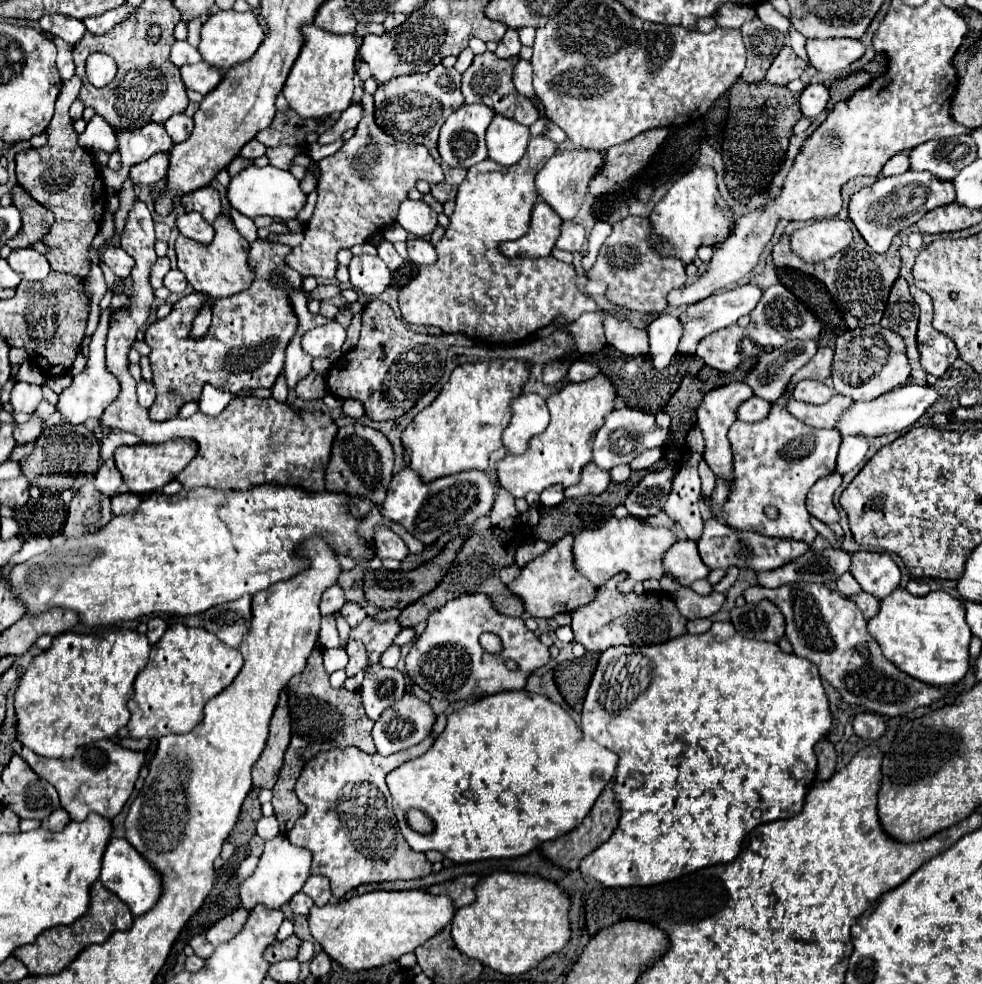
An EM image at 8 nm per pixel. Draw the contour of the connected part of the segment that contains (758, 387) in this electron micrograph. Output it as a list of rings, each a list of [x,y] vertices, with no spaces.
[[[744,340],[742,342],[742,350],[746,352],[746,356],[758,356],[760,360],[758,360],[758,364],[756,364],[756,368],[748,374],[748,378],[746,378],[746,384],[754,390],[754,394],[756,396],[760,396],[760,398],[764,398],[764,400],[768,400],[768,402],[778,402],[782,396],[784,396],[784,392],[788,390],[788,384],[790,384],[790,380],[792,380],[792,376],[804,366],[804,364],[808,364],[810,360],[812,360],[812,356],[816,354],[816,350],[818,350],[818,346],[816,346],[816,342],[814,340],[792,340],[792,342],[788,342],[788,344],[784,344],[784,348],[776,348],[776,350],[772,350],[772,352],[768,352],[768,354],[764,354],[758,346],[754,346],[750,340]]]

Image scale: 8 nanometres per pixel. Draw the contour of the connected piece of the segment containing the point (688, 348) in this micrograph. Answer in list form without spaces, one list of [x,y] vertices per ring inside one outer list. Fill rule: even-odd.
[[[748,282],[748,284],[740,284],[728,292],[722,292],[722,294],[716,294],[716,296],[708,296],[692,306],[688,306],[682,314],[680,314],[680,320],[682,320],[682,326],[684,326],[684,336],[680,338],[680,346],[678,346],[678,352],[680,354],[694,354],[696,352],[696,344],[708,336],[710,332],[716,332],[720,328],[726,328],[726,326],[732,326],[736,324],[736,320],[744,314],[750,314],[752,308],[758,304],[758,300],[762,298],[762,288],[754,282]]]

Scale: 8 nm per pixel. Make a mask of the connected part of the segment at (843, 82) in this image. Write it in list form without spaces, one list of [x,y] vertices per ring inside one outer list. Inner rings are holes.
[[[856,72],[856,74],[850,74],[848,78],[840,78],[832,84],[830,88],[830,110],[834,108],[836,102],[840,100],[848,100],[854,96],[854,92],[858,92],[858,88],[866,88],[868,84],[872,82],[872,76],[868,72]]]

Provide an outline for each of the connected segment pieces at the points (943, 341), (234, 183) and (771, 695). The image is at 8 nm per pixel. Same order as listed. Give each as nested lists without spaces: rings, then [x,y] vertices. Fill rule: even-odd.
[[[910,286],[910,294],[920,308],[920,324],[918,324],[918,350],[920,350],[920,364],[922,368],[940,378],[958,358],[958,350],[954,342],[936,332],[932,328],[932,300],[926,292],[920,292],[916,286]]]
[[[272,164],[258,168],[258,166],[248,166],[246,170],[242,170],[238,176],[234,176],[230,180],[228,186],[228,200],[230,204],[240,210],[242,214],[246,214],[248,218],[256,218],[256,216],[270,216],[270,218],[280,218],[280,220],[294,220],[298,216],[298,212],[306,206],[306,194],[300,188],[300,182],[288,172],[288,170],[280,170],[274,168]]]
[[[714,622],[712,628],[704,634],[698,634],[698,636],[684,634],[684,636],[672,638],[658,646],[606,648],[604,654],[600,654],[598,658],[598,664],[596,664],[596,670],[594,670],[594,676],[592,676],[592,682],[590,682],[586,700],[584,700],[580,728],[584,736],[594,738],[596,742],[600,742],[602,746],[610,748],[612,752],[620,756],[620,762],[616,768],[616,780],[614,780],[614,798],[620,806],[620,820],[610,840],[604,842],[600,848],[596,848],[586,858],[582,858],[580,872],[588,878],[598,880],[604,886],[628,888],[628,886],[654,886],[664,880],[690,874],[710,864],[732,862],[738,856],[746,834],[754,830],[758,824],[774,822],[780,818],[790,818],[802,810],[804,798],[808,790],[814,786],[814,776],[816,776],[816,766],[818,766],[814,744],[828,732],[830,724],[832,724],[832,714],[830,714],[828,698],[820,682],[818,668],[806,658],[800,658],[796,654],[784,654],[778,648],[778,644],[742,638],[730,622]]]

